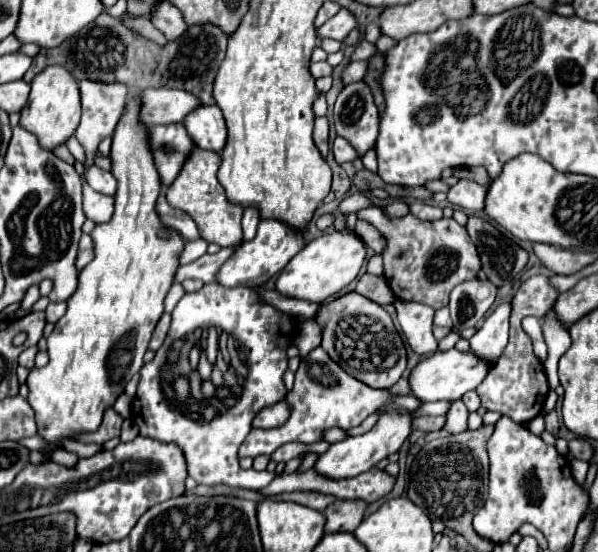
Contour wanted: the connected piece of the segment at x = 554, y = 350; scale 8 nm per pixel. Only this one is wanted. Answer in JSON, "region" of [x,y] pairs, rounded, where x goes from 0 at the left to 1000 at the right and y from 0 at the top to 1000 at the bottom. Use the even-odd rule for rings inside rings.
{"region":[[[920,558],[906,576],[903,576],[903,587],[906,587],[906,605],[910,605],[910,616],[913,616],[913,627],[916,627],[916,649],[910,656],[910,667],[913,667],[913,681],[916,681],[916,692],[920,692],[920,703],[926,707],[936,692],[933,692],[933,649],[950,634],[953,627],[953,601],[950,594],[943,591],[940,580],[930,576],[930,565]]]}

